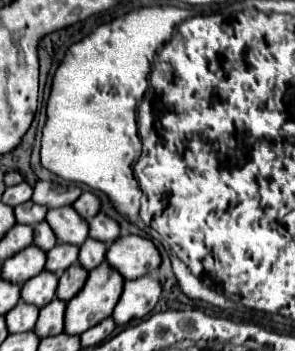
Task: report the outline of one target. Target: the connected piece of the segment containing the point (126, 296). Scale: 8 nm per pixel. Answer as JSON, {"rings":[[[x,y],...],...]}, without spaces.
{"rings":[[[143,276],[137,280],[127,280],[123,284],[123,294],[121,294],[111,318],[119,326],[137,322],[153,310],[159,296],[161,296],[161,284],[155,278]]]}

